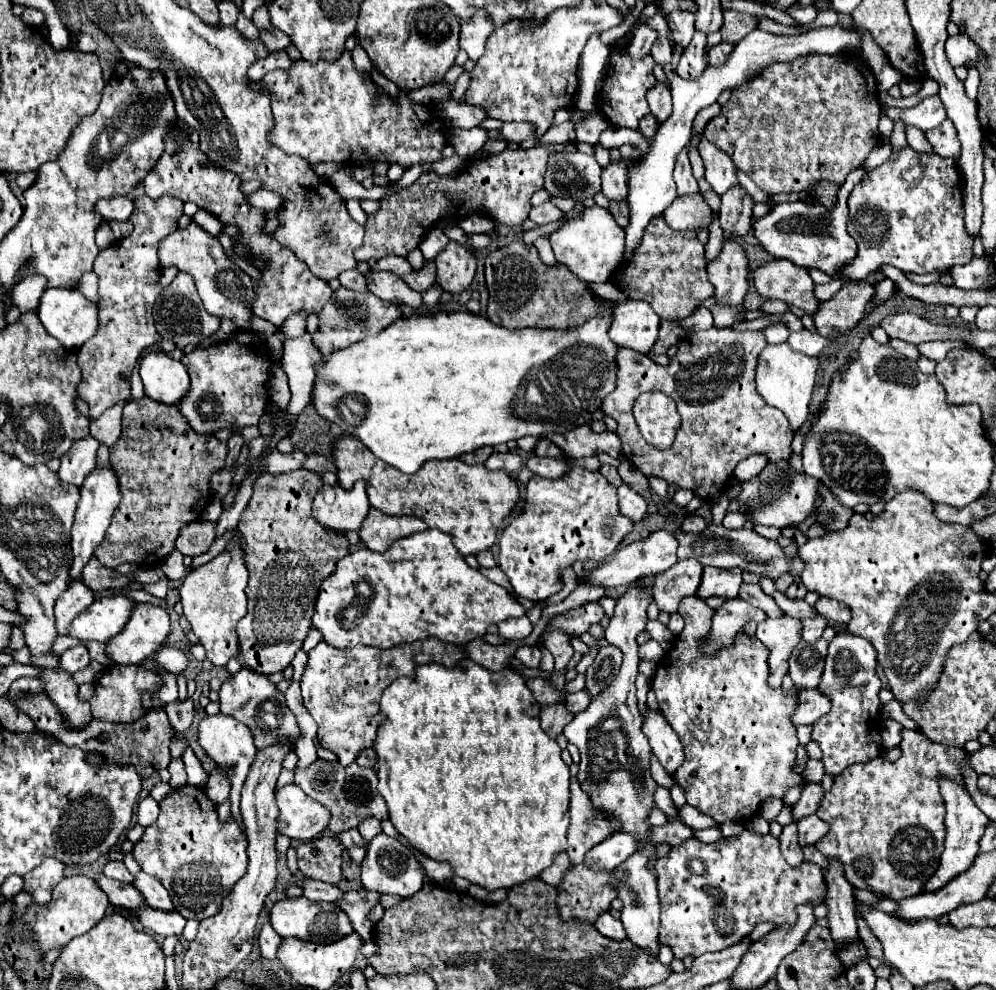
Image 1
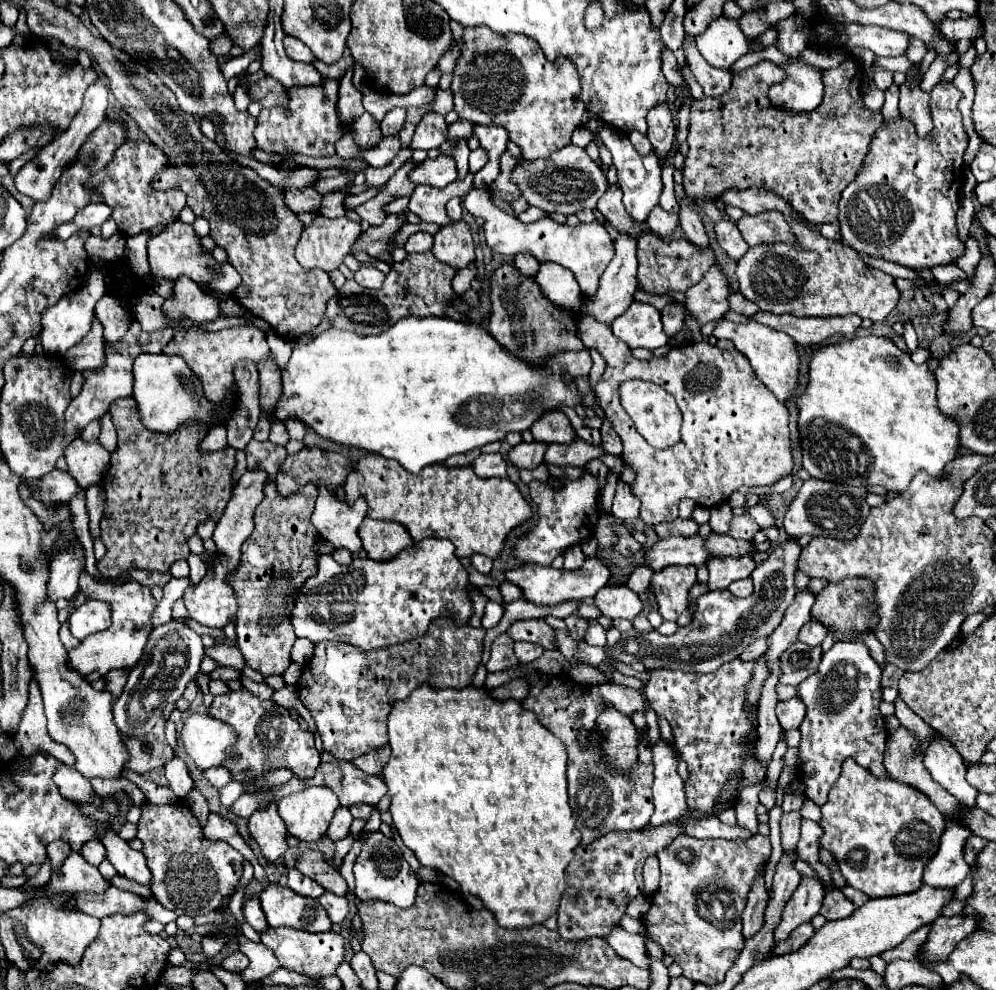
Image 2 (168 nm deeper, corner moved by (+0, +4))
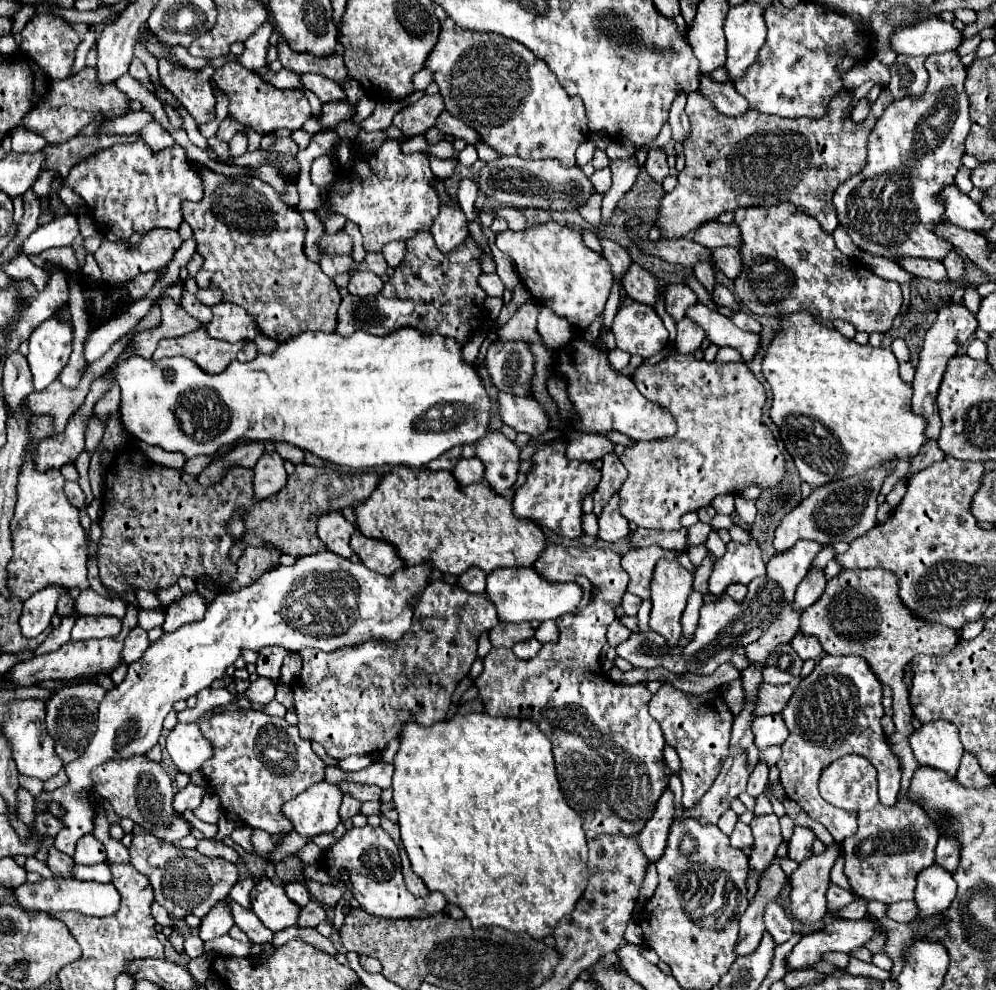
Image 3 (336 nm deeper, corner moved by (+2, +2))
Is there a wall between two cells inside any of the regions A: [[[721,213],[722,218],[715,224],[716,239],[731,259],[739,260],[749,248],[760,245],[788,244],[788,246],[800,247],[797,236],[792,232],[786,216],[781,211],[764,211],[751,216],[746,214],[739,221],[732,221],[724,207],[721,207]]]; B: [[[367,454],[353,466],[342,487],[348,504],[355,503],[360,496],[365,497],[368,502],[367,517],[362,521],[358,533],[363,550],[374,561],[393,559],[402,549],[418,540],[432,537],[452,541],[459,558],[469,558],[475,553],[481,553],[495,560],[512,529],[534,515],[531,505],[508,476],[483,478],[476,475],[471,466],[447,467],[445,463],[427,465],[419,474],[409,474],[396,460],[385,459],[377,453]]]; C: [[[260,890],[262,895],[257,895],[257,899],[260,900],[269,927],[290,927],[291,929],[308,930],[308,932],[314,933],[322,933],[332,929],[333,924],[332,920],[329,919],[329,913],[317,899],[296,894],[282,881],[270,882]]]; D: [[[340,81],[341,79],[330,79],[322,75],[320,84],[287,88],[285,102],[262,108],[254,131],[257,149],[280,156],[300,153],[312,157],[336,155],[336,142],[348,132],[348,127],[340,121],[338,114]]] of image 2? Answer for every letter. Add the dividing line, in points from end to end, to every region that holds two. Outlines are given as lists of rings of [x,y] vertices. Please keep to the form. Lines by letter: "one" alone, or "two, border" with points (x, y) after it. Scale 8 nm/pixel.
A: two, border (737, 221), (736, 226), (743, 241), (749, 247)
B: two, border (367, 516), (400, 522), (415, 541)
C: one
D: one

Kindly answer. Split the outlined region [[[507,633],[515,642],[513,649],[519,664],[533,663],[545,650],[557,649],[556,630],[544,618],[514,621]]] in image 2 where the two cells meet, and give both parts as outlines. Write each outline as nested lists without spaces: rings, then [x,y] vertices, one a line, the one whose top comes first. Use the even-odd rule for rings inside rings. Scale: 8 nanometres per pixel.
[[[544,618],[514,621],[507,629],[507,633],[514,642],[527,641],[545,650],[557,649],[556,630],[548,625]]]
[[[515,641],[513,649],[519,664],[533,663],[545,652],[543,647],[527,641]]]

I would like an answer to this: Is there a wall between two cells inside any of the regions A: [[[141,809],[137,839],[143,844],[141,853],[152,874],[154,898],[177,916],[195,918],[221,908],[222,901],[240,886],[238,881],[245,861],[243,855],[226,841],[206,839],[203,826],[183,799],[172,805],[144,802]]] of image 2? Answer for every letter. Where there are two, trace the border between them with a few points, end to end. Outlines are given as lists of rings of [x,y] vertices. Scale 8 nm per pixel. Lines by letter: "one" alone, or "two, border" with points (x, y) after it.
A: one

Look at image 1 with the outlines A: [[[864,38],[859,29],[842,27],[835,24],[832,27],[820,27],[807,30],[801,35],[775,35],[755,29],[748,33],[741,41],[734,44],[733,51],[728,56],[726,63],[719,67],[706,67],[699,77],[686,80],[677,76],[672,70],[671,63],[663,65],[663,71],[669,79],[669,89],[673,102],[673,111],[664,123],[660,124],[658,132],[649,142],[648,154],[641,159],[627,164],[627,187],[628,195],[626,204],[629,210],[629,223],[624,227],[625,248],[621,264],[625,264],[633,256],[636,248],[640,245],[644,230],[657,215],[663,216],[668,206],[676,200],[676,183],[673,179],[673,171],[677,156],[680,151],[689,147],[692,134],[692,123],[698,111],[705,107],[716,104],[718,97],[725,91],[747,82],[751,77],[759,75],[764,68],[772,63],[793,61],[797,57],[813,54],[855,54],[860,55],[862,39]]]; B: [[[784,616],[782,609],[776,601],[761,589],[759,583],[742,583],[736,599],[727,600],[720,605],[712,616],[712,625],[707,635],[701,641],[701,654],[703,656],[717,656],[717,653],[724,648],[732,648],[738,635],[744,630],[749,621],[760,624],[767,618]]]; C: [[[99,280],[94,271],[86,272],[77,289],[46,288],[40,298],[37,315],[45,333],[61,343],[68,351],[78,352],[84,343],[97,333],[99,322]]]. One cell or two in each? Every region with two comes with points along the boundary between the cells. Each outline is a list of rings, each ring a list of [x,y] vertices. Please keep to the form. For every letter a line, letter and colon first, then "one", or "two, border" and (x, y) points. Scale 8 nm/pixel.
A: one
B: two, border (737, 598), (739, 597), (760, 608), (767, 617)
C: two, border (76, 289), (87, 298), (97, 306)

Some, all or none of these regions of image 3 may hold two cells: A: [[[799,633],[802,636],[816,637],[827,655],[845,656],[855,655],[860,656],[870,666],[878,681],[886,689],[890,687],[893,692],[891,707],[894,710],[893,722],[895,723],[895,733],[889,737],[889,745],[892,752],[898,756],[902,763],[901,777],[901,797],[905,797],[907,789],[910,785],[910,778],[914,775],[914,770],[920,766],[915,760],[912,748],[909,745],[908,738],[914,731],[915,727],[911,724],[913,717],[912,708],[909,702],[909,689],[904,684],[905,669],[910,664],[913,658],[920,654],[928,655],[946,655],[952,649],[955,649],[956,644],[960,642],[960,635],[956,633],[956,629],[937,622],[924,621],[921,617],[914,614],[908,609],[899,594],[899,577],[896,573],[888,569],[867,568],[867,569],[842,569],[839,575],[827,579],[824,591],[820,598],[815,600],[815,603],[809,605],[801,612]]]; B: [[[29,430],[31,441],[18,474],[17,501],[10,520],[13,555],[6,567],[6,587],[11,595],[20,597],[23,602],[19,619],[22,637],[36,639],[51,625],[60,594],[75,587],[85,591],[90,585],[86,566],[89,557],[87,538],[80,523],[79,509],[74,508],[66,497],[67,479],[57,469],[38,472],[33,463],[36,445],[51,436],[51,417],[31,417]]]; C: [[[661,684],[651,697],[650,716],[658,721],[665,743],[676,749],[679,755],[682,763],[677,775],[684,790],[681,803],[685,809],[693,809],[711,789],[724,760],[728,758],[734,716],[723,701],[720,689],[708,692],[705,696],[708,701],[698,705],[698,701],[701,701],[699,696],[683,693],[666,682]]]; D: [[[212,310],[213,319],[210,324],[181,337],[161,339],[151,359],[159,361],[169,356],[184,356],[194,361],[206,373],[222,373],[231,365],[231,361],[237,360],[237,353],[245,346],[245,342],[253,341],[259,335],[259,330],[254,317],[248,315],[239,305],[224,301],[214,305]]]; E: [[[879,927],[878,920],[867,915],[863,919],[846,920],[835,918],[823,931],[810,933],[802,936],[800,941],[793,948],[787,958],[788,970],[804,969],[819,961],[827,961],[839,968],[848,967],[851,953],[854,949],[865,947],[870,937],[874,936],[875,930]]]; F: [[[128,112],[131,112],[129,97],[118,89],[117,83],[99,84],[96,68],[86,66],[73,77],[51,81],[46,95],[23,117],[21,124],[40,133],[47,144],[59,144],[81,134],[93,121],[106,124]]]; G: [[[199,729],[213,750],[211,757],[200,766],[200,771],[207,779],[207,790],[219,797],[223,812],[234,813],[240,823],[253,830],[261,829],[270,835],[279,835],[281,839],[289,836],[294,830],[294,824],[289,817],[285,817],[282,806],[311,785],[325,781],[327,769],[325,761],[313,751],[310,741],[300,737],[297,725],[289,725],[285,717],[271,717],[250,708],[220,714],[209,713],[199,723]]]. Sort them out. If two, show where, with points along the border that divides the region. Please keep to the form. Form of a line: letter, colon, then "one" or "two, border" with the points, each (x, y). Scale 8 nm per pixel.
A: one
B: two, border (67, 589), (61, 585), (53, 584), (37, 590), (23, 602)
C: one
D: two, border (204, 326), (205, 330), (216, 339), (228, 342), (245, 341)
E: two, border (850, 954), (848, 952), (831, 950), (821, 960)
F: one
G: one

